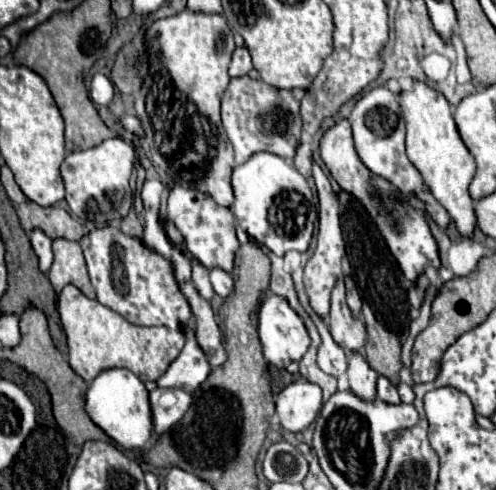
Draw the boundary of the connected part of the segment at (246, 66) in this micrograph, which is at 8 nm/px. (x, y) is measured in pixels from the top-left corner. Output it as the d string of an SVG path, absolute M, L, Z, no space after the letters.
M241 46L241 48L235 48L233 52L233 60L231 60L231 66L229 66L229 76L245 76L249 70L253 68L251 64L251 54L247 50L247 46Z

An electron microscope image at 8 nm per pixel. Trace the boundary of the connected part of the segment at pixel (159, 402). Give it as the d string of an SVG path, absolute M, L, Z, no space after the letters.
M155 388L149 394L149 400L153 408L155 432L163 434L183 418L191 404L191 394L179 388Z

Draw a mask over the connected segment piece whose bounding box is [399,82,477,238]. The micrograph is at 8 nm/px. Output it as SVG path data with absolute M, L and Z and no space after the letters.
M415 82L413 92L401 92L399 104L407 124L407 158L421 172L437 202L449 212L457 232L463 238L471 238L477 228L477 216L469 196L469 184L475 176L475 160L457 132L449 102L427 84Z

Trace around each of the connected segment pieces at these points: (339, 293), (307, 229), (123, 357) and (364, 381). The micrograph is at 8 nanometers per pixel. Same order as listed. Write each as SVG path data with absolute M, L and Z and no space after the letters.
M339 282L339 286L335 286L335 290L333 290L331 314L329 314L327 326L331 330L333 340L343 350L361 352L365 348L365 344L367 344L365 324L361 320L355 322L355 318L351 318L351 310L347 310L347 302L345 302L343 282Z
M267 152L253 154L245 164L233 170L235 204L233 214L239 226L273 254L283 256L287 250L305 252L317 222L313 192L305 178L283 158Z
M71 284L61 290L57 306L63 330L67 334L69 364L87 384L99 372L109 368L127 368L141 380L157 380L161 374L165 374L169 364L179 356L185 342L183 334L179 332L179 346L177 346L177 338L173 342L165 326L143 328L127 322L121 314L99 304L97 300L87 298L77 286Z
M349 352L349 384L351 392L359 396L361 400L373 402L377 398L377 374L367 366L367 360L363 354L351 354Z

